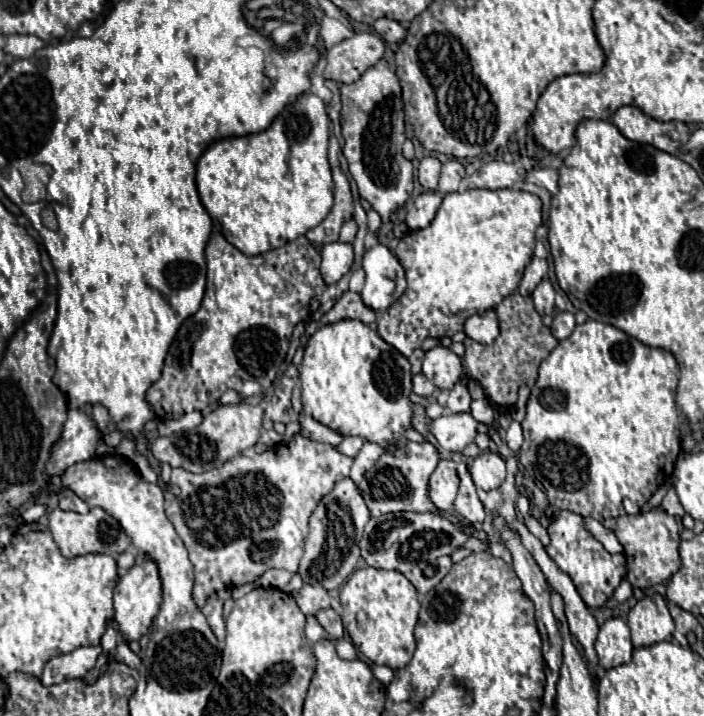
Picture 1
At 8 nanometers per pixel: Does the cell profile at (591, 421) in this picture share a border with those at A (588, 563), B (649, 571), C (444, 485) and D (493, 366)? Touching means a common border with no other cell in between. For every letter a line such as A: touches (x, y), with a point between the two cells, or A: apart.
A: touches (573, 512)
B: touches (621, 516)
C: apart
D: touches (541, 363)

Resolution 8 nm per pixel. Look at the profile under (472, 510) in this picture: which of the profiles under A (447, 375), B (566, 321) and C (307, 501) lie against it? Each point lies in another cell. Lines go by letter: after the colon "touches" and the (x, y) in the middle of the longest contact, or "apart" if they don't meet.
A: apart
B: apart
C: apart

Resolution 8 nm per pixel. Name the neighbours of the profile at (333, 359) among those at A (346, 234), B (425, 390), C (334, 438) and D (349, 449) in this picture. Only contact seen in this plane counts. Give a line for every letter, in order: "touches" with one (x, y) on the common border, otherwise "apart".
A: apart
B: touches (411, 383)
C: touches (324, 423)
D: touches (357, 435)

